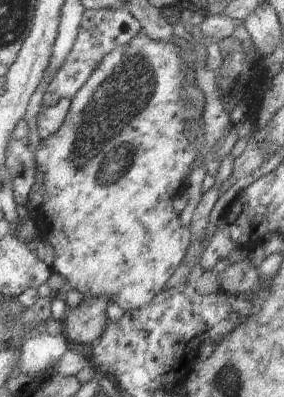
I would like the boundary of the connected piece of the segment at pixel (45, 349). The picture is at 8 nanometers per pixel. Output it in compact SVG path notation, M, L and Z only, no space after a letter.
M38 334L24 342L19 359L22 375L36 373L39 377L46 374L48 367L56 367L59 359L68 350L67 343L64 334Z

